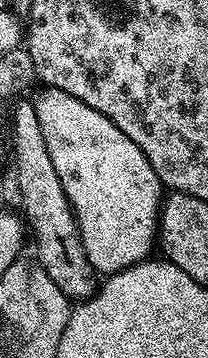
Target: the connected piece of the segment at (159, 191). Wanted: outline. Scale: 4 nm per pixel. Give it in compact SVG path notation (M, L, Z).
M50 88L40 89L39 98L34 99L37 108L37 120L41 120L41 133L45 136L45 148L49 148L49 160L53 160L53 168L57 168L57 176L61 180L61 188L65 188L65 196L75 212L75 222L79 225L79 235L85 248L85 256L89 264L100 275L110 276L129 268L138 262L148 261L152 257L159 236L159 212L165 197L165 187L157 172L153 172L153 164L101 112L89 108L89 104L81 104L69 92L61 92Z

